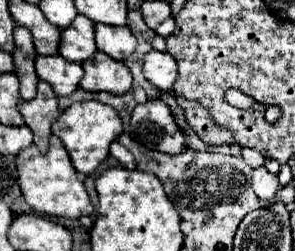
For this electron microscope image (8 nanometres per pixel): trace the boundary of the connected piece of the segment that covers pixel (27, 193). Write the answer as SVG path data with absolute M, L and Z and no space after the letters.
M50 137L50 149L48 153L40 153L34 145L22 149L16 157L16 169L18 169L18 183L20 191L26 199L26 203L40 215L50 217L68 217L78 219L82 215L90 215L94 211L88 193L84 189L84 183L76 177L74 165L68 157L66 147L58 137Z

